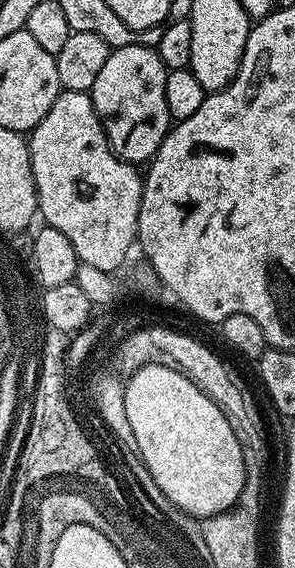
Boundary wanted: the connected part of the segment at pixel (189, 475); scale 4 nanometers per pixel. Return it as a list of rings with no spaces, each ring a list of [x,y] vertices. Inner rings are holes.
[[[143,364],[136,372],[131,373],[127,380],[123,387],[128,429],[137,443],[139,459],[155,491],[164,494],[174,506],[189,516],[209,517],[232,508],[242,494],[244,464],[240,439],[234,434],[226,414],[222,414],[220,407],[194,380],[183,376],[177,368],[167,368],[161,364]]]

